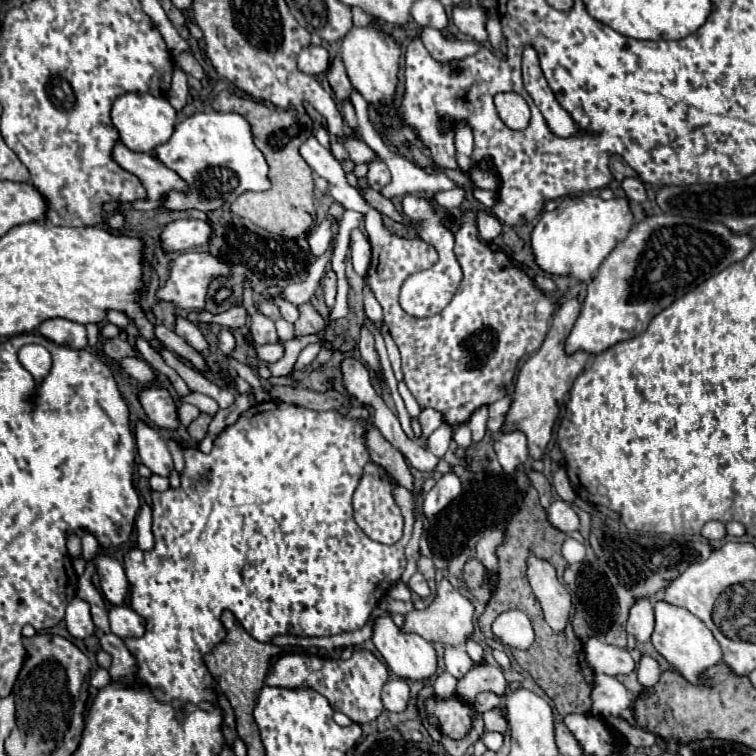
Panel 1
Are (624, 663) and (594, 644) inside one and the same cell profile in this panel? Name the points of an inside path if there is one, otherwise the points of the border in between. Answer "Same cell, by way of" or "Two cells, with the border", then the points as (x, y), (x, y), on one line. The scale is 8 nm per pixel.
Same cell, by way of (622, 666)

